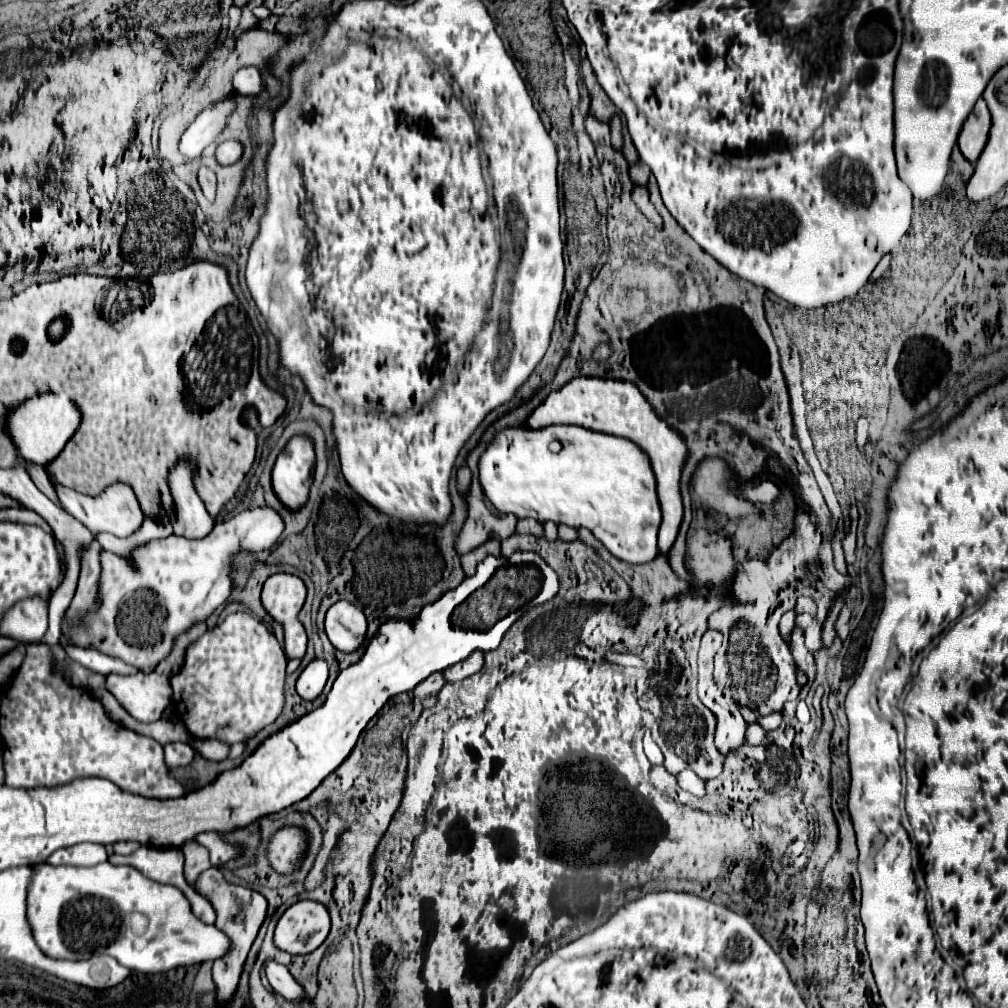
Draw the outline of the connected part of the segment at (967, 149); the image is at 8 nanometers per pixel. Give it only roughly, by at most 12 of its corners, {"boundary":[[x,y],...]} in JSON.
{"boundary":[[979,98],[959,134],[971,164],[983,152],[991,114]]}

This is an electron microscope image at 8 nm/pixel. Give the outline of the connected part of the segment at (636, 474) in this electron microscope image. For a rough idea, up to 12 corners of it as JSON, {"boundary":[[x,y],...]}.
{"boundary":[[571,424],[507,428],[481,456],[503,514],[659,554],[645,450]]}

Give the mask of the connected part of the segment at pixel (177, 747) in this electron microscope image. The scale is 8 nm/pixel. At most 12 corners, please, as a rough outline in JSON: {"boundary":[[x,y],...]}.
{"boundary":[[185,742],[165,746],[169,770],[187,766],[195,750]]}

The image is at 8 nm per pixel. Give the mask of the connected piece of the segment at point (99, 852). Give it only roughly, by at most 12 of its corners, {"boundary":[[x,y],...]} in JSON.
{"boundary":[[93,842],[59,848],[49,864],[95,866],[107,860]]}

